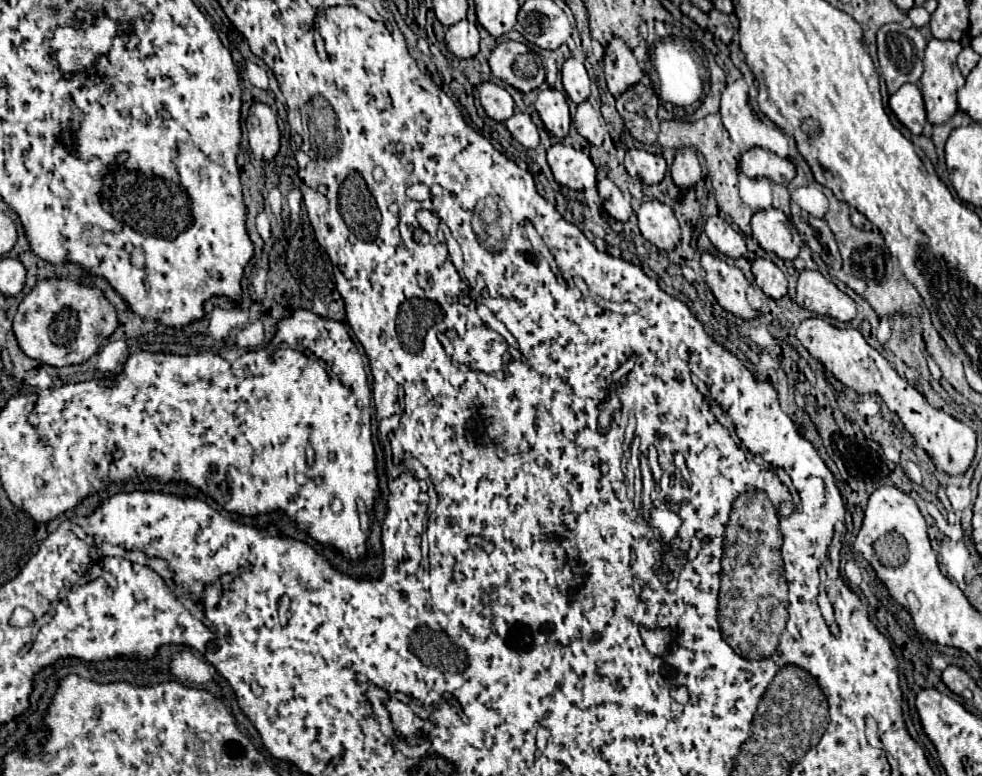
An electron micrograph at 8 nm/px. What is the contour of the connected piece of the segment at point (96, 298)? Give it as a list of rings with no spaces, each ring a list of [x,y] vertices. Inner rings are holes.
[[[71,277],[39,281],[19,303],[13,319],[13,331],[23,353],[53,367],[87,361],[117,327],[115,307],[105,293]]]

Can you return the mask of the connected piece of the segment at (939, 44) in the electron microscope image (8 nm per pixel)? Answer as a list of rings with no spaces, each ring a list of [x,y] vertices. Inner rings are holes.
[[[931,39],[925,49],[925,57],[923,57],[925,73],[919,79],[919,85],[921,85],[923,99],[925,99],[927,121],[933,125],[949,121],[953,117],[953,113],[957,111],[957,89],[965,85],[965,77],[957,69],[957,55],[961,53],[961,49],[963,49],[961,43],[939,41],[939,39]]]

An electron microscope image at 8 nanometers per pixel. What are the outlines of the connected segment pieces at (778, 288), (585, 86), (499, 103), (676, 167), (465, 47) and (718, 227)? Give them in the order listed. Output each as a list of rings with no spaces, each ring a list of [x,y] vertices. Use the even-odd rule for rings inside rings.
[[[755,259],[753,261],[753,277],[757,287],[771,299],[781,299],[787,295],[787,277],[771,259]]]
[[[569,57],[565,63],[563,63],[563,69],[561,69],[561,73],[563,73],[563,87],[565,87],[565,91],[567,91],[567,95],[575,101],[575,103],[581,103],[581,101],[585,101],[587,97],[589,97],[589,93],[591,93],[591,79],[589,79],[589,75],[587,75],[587,69],[585,69],[585,65],[579,61],[579,59],[575,59],[575,57]]]
[[[483,83],[479,87],[479,99],[485,113],[495,121],[507,121],[515,113],[515,101],[509,91],[497,83]]]
[[[681,147],[675,155],[675,161],[671,165],[671,177],[677,187],[689,189],[701,179],[701,167],[695,149]]]
[[[461,19],[459,23],[447,29],[445,43],[455,57],[469,59],[479,53],[479,31],[473,23],[469,23],[467,19]]]
[[[715,215],[709,217],[705,223],[705,233],[711,239],[711,243],[717,247],[717,251],[725,253],[727,257],[739,259],[745,255],[745,239],[741,233],[737,233],[723,217]]]

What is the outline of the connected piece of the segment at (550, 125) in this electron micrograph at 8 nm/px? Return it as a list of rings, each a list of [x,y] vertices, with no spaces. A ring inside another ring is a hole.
[[[541,89],[535,101],[535,109],[541,117],[541,121],[545,123],[547,131],[553,133],[557,139],[563,139],[569,133],[569,105],[567,99],[561,91],[557,89]]]

